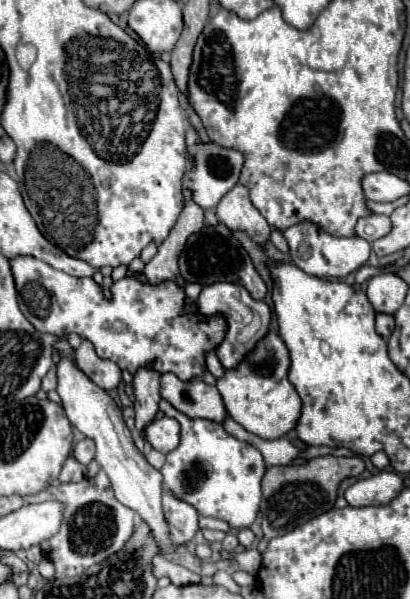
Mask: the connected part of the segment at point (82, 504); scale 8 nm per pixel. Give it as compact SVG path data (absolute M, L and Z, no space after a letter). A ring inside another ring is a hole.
M102 470L92 480L84 478L82 482L76 484L48 486L38 494L24 496L24 500L30 504L38 500L62 500L66 504L60 532L40 544L40 548L48 554L48 558L56 566L56 578L80 576L88 566L104 562L112 554L120 552L126 546L126 542L132 538L136 528L134 522L136 514L114 498L108 476Z

